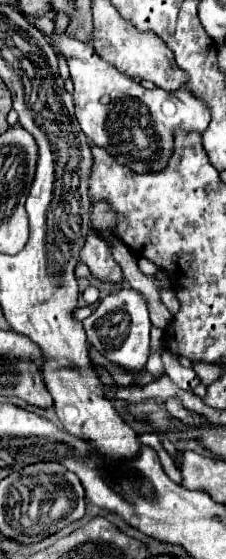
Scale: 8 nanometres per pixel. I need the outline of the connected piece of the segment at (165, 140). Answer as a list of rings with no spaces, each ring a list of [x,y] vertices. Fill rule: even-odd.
[[[49,18],[29,20],[37,26],[51,44],[59,46],[59,52],[67,58],[71,78],[75,82],[75,114],[81,124],[85,136],[99,148],[107,150],[119,164],[131,168],[137,174],[161,172],[167,168],[167,162],[173,154],[175,132],[199,132],[209,126],[209,108],[203,106],[187,88],[179,88],[173,92],[155,88],[147,90],[125,74],[117,72],[111,64],[107,64],[89,44],[83,44],[75,38],[67,38],[65,34],[57,36],[55,26]]]

